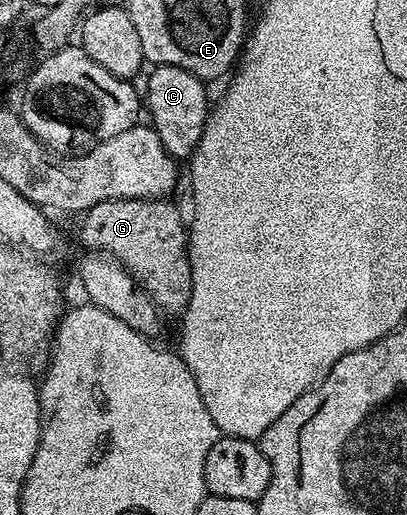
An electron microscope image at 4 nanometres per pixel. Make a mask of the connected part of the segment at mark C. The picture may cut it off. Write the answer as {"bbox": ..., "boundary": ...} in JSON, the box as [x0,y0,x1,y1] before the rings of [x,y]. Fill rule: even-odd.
{"bbox":[143,65,211,161],"boundary":[[[157,65],[152,70],[145,83],[145,91],[143,87],[143,103],[147,108],[147,119],[148,115],[150,119],[148,122],[157,131],[167,154],[177,161],[188,160],[209,119],[211,99],[209,103],[206,84],[199,77],[187,73],[187,69]]]}

